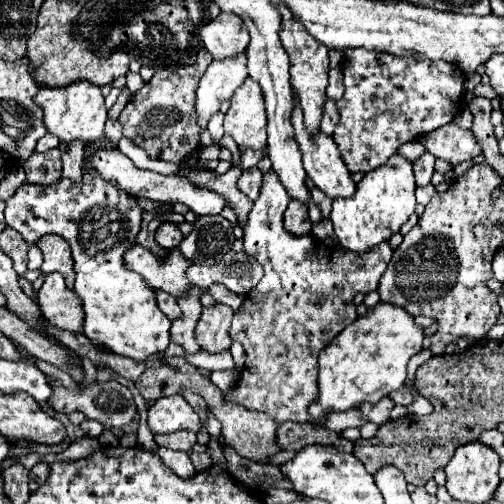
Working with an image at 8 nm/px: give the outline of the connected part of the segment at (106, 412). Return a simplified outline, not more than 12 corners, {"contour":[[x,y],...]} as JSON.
{"contour":[[48,378],[48,406],[82,412],[106,428],[132,422],[136,404],[116,380],[80,384]]}

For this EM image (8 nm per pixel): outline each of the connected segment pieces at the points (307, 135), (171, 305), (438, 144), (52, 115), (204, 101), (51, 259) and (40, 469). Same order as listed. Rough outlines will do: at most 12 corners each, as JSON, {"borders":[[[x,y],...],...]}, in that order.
{"borders":[[[292,92],[294,138],[306,176],[326,196],[352,196],[356,184],[336,142],[304,128]],[[156,292],[160,310],[170,318],[182,318],[182,310],[174,296]],[[454,122],[424,132],[430,154],[452,166],[480,154],[472,132]],[[40,86],[34,102],[62,142],[90,144],[108,118],[98,86]],[[244,52],[212,60],[196,92],[200,128],[246,78]],[[56,234],[36,244],[44,254],[42,272],[60,272],[74,286],[68,242]],[[40,462],[30,470],[30,492],[48,478],[48,464]]]}

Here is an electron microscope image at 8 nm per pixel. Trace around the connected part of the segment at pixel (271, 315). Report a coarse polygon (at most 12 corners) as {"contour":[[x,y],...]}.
{"contour":[[276,172],[244,224],[264,278],[234,314],[226,402],[320,424],[318,354],[376,291],[392,248],[284,230]]}

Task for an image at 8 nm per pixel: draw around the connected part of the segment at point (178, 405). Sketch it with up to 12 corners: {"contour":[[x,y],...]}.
{"contour":[[182,394],[160,398],[148,426],[168,434],[202,430],[200,416]]}

